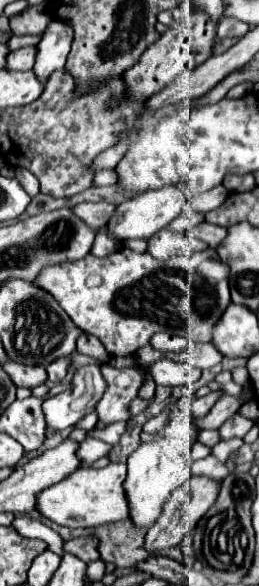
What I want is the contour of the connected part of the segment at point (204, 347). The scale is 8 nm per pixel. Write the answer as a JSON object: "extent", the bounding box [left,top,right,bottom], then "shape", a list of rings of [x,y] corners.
{"extent":[164,342,222,368],"shape":[[[208,342],[208,344],[190,344],[186,350],[182,352],[164,352],[164,358],[174,360],[174,362],[186,362],[190,366],[196,368],[212,368],[216,364],[220,364],[222,354]]]}

